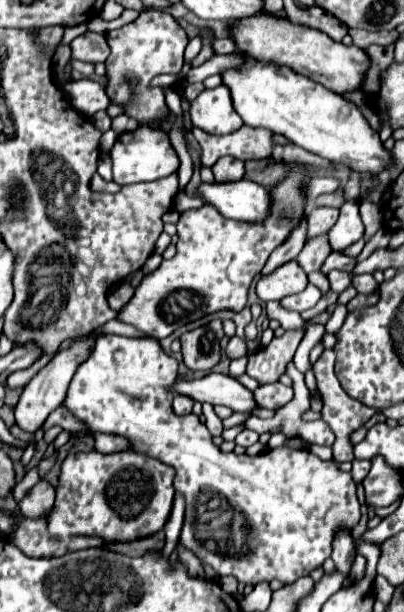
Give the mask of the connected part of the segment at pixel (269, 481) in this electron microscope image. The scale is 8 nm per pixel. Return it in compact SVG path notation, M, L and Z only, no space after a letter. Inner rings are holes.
M108 334L108 336L100 336L100 340L96 340L96 344L92 346L92 352L90 356L78 364L76 368L76 374L68 386L68 392L66 392L66 398L62 402L64 408L68 408L86 428L88 432L106 432L106 434L118 434L118 436L124 436L126 440L130 440L130 450L132 452L142 452L150 458L156 458L164 464L170 464L174 470L176 470L176 476L174 476L174 488L178 494L184 496L186 500L186 518L184 518L184 526L182 526L182 532L180 532L180 544L184 548L188 548L190 552L194 552L198 556L198 560L206 566L212 566L212 570L218 574L218 576L234 576L238 582L244 582L244 584L252 584L256 586L258 582L270 582L270 580L280 580L282 584L292 584L294 580L302 578L302 576L308 576L314 568L320 568L324 564L324 560L332 554L332 542L334 542L334 536L338 530L352 530L358 522L360 522L360 500L358 500L358 494L356 494L356 482L354 478L348 474L348 472L342 472L336 468L336 464L330 460L330 462L324 462L320 460L318 456L314 456L310 450L306 448L288 448L288 446L280 446L272 448L267 452L262 452L258 456L248 456L248 454L242 454L242 456L236 456L234 452L222 452L214 442L212 442L212 434L208 432L206 424L200 422L200 418L196 414L184 414L184 416L178 416L174 414L172 410L172 398L174 398L174 392L172 392L172 386L176 382L176 376L178 376L178 360L172 358L170 354L164 352L164 348L160 346L158 340L154 338L128 338L128 336L118 336L118 334ZM202 492L216 492L216 494L222 494L228 504L232 508L238 508L242 514L244 514L244 520L196 520L196 502L198 502L198 496Z

